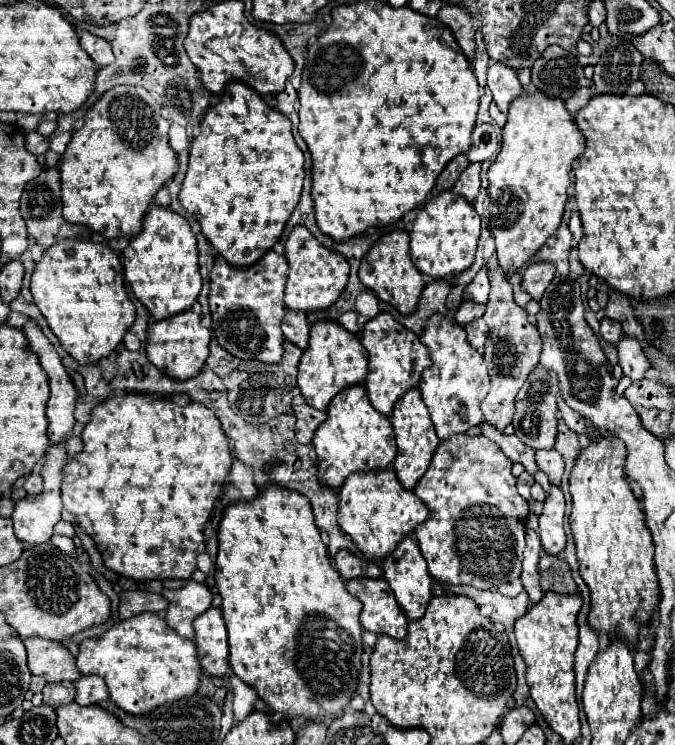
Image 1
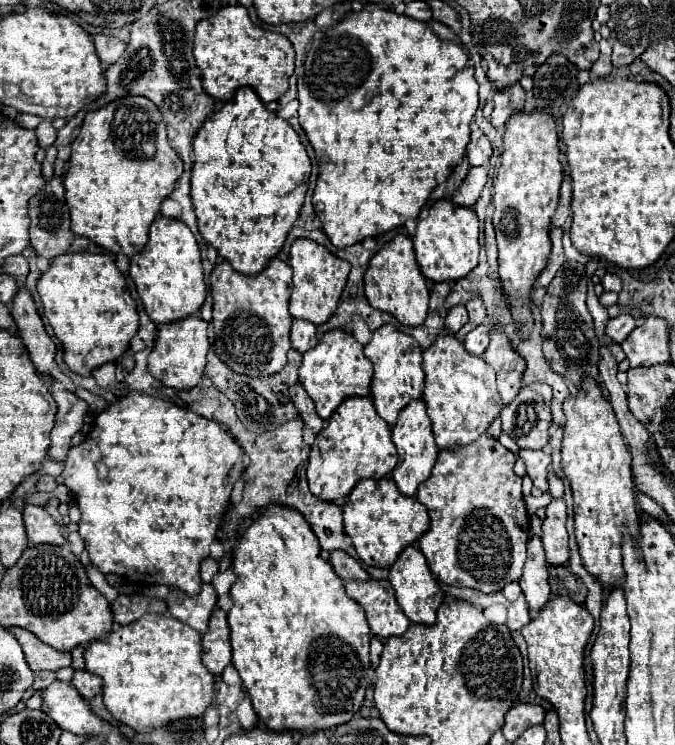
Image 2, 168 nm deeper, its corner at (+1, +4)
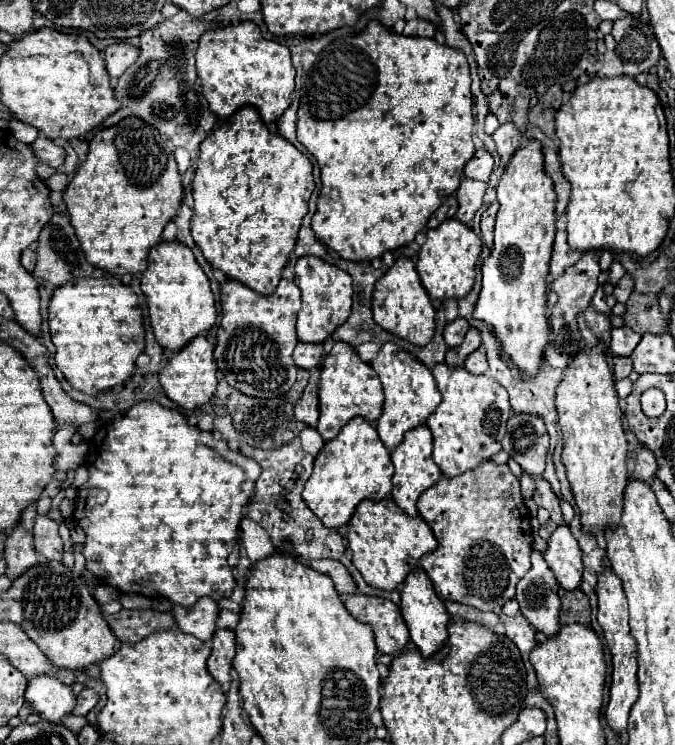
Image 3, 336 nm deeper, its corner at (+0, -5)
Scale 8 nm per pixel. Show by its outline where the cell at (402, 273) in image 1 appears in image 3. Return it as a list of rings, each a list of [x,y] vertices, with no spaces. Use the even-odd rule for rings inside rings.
[[[399,258],[389,272],[377,282],[375,294],[373,294],[373,320],[387,332],[415,344],[425,346],[431,342],[435,332],[435,306],[429,300],[429,294],[425,292],[415,262],[409,258]]]

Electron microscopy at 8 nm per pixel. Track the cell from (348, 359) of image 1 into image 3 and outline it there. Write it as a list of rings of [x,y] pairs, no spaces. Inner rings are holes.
[[[337,342],[323,362],[321,380],[319,380],[319,410],[321,410],[321,416],[319,416],[317,432],[321,434],[325,442],[333,440],[339,434],[339,430],[355,416],[361,416],[373,424],[381,416],[383,388],[381,388],[379,376],[377,372],[373,372],[369,364],[361,362],[357,352],[345,342]]]

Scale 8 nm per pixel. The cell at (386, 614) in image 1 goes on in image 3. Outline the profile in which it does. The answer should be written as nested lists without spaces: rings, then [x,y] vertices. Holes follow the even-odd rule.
[[[353,594],[345,600],[345,608],[359,622],[371,624],[375,632],[375,644],[381,654],[393,654],[407,646],[409,642],[407,624],[399,612],[399,606],[395,606],[391,600]]]

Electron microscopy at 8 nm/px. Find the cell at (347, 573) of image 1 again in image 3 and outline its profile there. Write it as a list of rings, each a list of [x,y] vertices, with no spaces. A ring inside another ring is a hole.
[[[311,560],[309,568],[331,576],[331,580],[335,584],[335,590],[339,594],[355,594],[355,590],[357,590],[355,582],[341,562],[337,562],[337,560]]]

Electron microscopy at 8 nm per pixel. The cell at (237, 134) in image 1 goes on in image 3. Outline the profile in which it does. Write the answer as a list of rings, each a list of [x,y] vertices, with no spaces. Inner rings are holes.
[[[239,108],[233,116],[229,116],[225,126],[215,128],[209,134],[209,140],[201,144],[193,178],[195,206],[191,236],[207,262],[261,296],[271,296],[281,280],[281,270],[295,248],[301,220],[307,214],[309,196],[315,188],[311,172],[313,166],[309,158],[283,136],[269,132],[255,108]]]

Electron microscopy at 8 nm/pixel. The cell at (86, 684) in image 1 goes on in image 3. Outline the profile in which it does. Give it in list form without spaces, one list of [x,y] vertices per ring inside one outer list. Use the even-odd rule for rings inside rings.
[[[83,688],[81,694],[77,696],[77,704],[73,708],[73,714],[75,716],[85,716],[99,700],[99,694],[93,690],[93,688]]]

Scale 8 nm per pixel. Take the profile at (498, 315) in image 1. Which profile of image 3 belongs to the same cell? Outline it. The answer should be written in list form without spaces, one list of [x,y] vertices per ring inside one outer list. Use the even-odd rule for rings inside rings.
[[[493,202],[481,216],[481,232],[483,232],[483,240],[487,242],[487,246],[493,246],[493,224],[495,224],[495,214],[497,214],[499,202]]]

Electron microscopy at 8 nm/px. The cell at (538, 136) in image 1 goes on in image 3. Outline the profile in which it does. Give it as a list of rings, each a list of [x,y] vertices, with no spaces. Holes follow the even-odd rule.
[[[529,140],[527,146],[519,148],[505,168],[499,184],[497,184],[497,200],[499,200],[499,212],[495,222],[495,242],[491,248],[489,258],[483,262],[483,288],[473,312],[475,320],[483,320],[493,334],[497,336],[501,344],[501,356],[511,360],[513,366],[527,376],[535,376],[543,362],[545,346],[549,344],[549,318],[545,314],[547,310],[547,276],[549,276],[549,260],[551,260],[551,248],[555,238],[555,192],[553,182],[549,176],[545,176],[545,170],[541,168],[543,152],[541,144],[537,140]]]

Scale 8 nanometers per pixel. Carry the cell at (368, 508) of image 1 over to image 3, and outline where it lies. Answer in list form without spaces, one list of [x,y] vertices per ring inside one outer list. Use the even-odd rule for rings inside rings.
[[[389,498],[381,502],[363,500],[347,526],[347,540],[353,552],[355,568],[361,572],[369,586],[379,590],[399,588],[407,574],[417,568],[421,556],[437,548],[437,540],[421,516],[405,516],[401,508],[397,508],[397,504],[393,504]]]

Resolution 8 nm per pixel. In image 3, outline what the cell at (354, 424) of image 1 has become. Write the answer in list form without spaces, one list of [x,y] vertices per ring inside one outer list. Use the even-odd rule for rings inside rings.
[[[353,418],[341,428],[337,438],[323,446],[321,454],[315,458],[315,470],[305,484],[303,500],[327,528],[337,530],[351,520],[361,500],[379,502],[387,498],[391,492],[391,476],[391,454],[383,448],[375,426],[365,418]]]

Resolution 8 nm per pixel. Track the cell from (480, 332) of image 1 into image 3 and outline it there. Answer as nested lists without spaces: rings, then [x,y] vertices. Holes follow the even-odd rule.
[[[477,348],[471,352],[465,360],[465,370],[471,374],[485,374],[487,372],[487,358],[485,358],[485,348]]]

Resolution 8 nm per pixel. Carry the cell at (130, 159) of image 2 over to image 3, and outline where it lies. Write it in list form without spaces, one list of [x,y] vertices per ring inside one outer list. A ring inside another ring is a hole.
[[[125,118],[119,124],[101,130],[89,144],[87,160],[79,166],[67,190],[63,192],[69,222],[75,228],[85,258],[95,268],[107,270],[117,276],[145,272],[147,254],[155,244],[161,242],[161,232],[165,224],[177,216],[181,198],[183,184],[177,162],[171,156],[171,146],[161,140],[159,132],[153,130],[153,126],[137,118]]]

